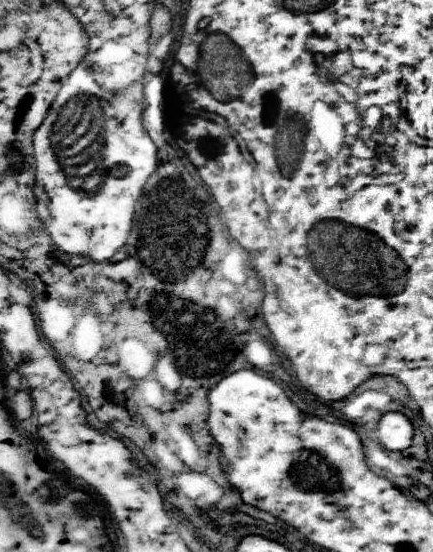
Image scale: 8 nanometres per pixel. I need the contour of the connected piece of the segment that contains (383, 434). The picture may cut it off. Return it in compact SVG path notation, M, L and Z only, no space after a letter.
M385 413L377 425L379 443L391 451L403 451L413 441L413 425L401 413Z

